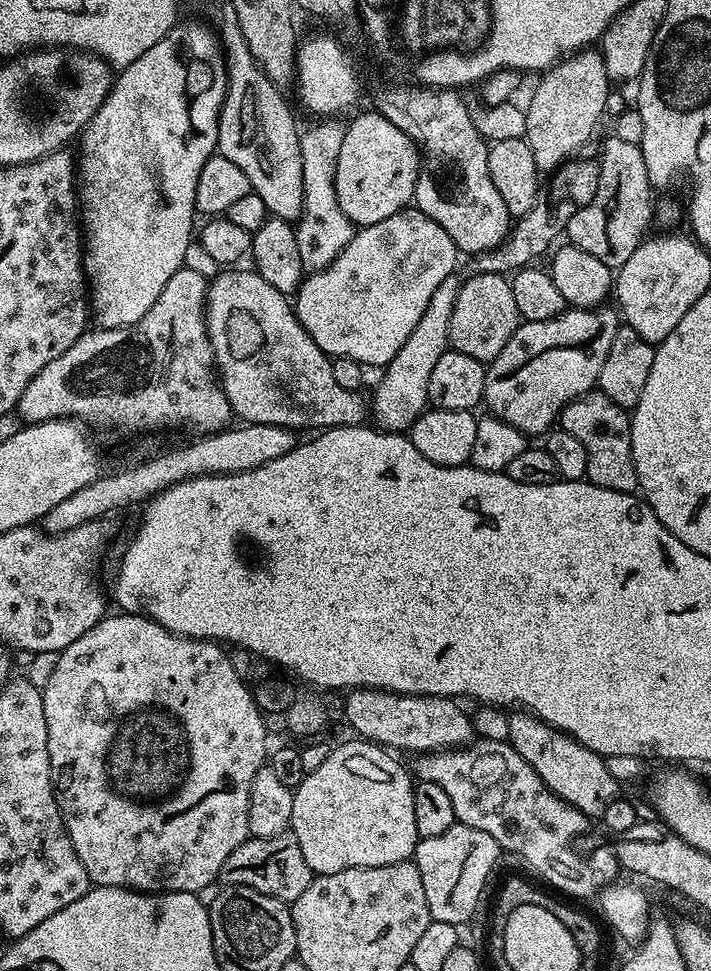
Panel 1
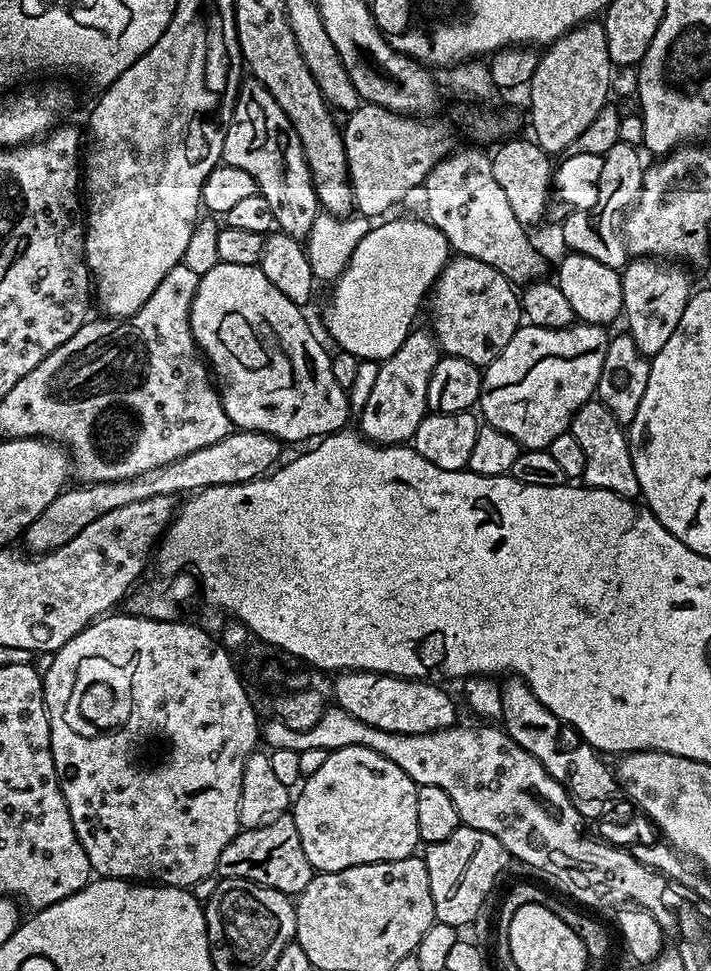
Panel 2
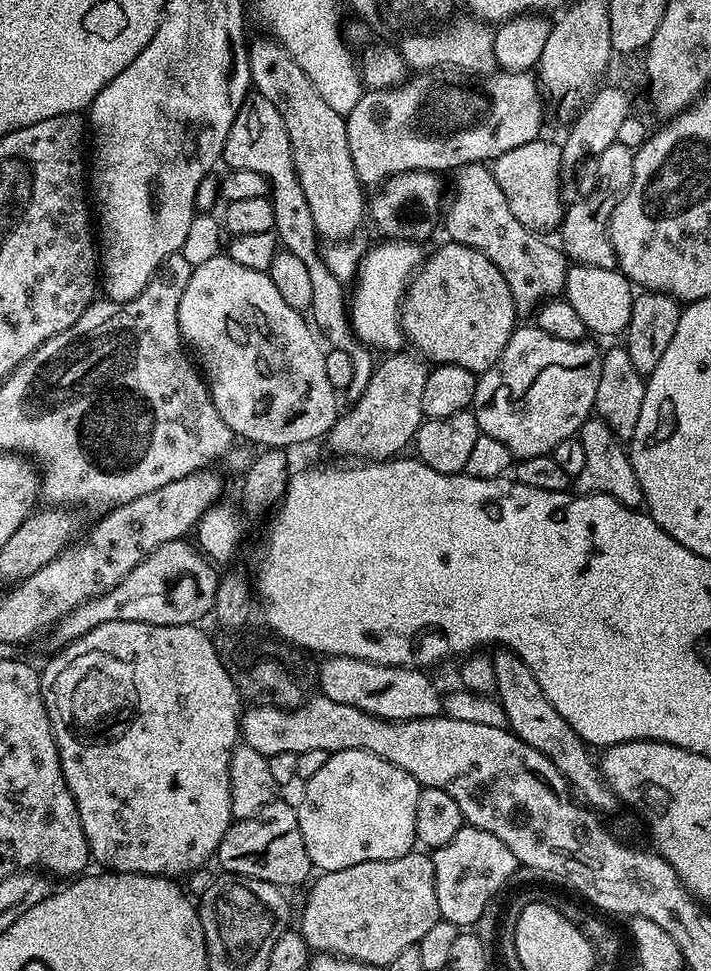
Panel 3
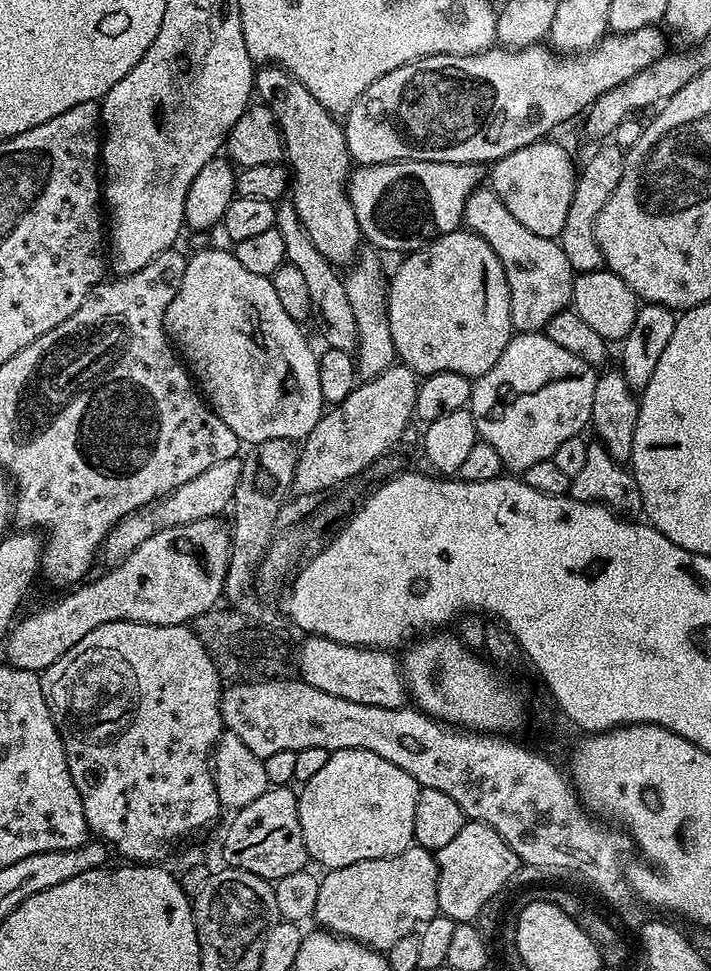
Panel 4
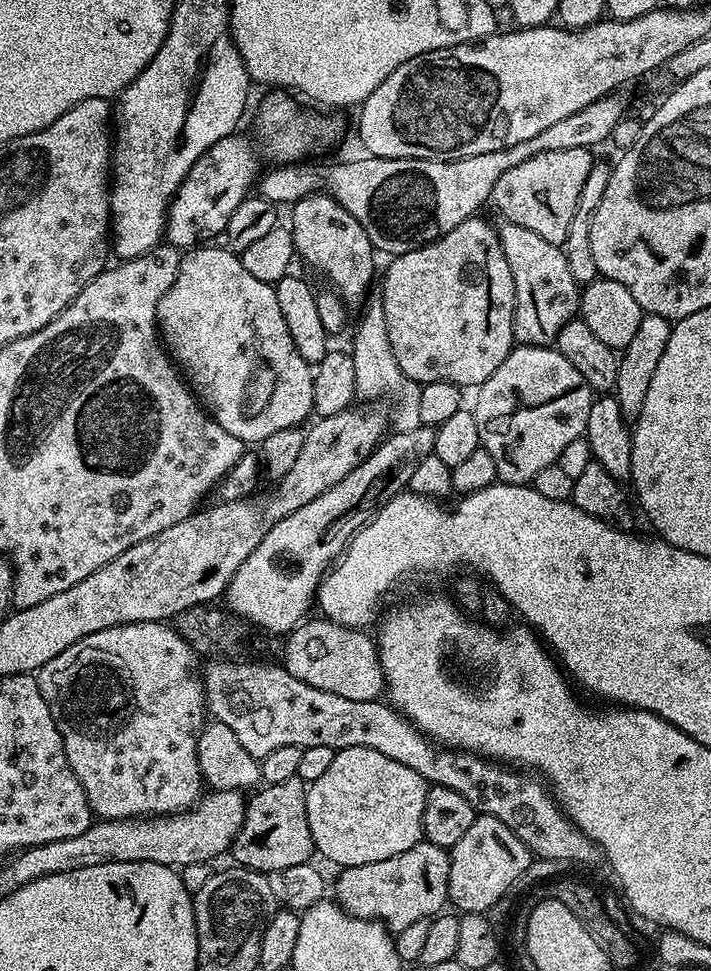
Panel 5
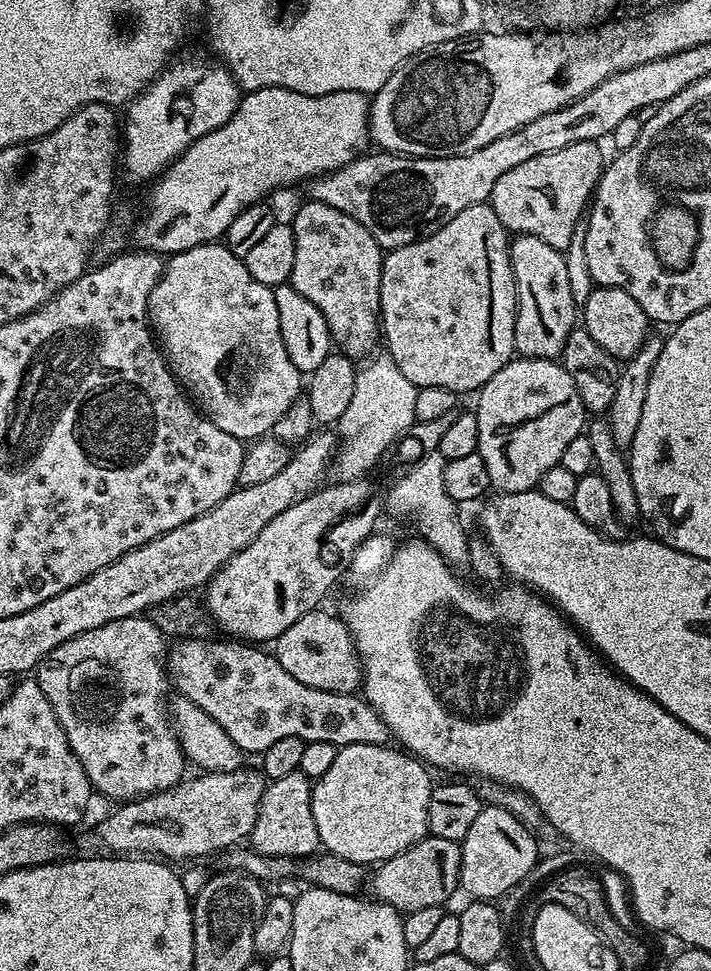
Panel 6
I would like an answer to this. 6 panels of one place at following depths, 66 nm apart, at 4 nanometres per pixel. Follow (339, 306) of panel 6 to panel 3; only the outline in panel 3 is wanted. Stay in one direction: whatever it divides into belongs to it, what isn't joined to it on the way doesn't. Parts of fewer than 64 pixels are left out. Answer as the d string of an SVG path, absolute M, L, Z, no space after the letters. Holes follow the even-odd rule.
M265 38L251 41L248 44L248 61L252 88L259 96L268 99L274 110L282 114L282 122L286 122L296 173L302 182L306 202L310 202L314 226L321 237L332 242L352 237L361 231L363 224L360 223L366 220L366 196L364 200L365 189L354 170L354 158L350 158L345 117L340 116L338 110L333 110L318 90L314 90L314 82L310 82L306 70L294 62L279 40Z

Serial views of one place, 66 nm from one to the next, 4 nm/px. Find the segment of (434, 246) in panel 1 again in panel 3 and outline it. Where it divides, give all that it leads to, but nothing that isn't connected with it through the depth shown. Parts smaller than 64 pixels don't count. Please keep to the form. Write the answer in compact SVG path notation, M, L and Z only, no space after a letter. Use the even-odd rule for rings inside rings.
M385 239L384 244L373 243L360 263L356 293L350 296L352 329L362 343L373 350L396 350L405 343L404 328L400 325L402 305L418 269L425 263L426 252L414 240Z

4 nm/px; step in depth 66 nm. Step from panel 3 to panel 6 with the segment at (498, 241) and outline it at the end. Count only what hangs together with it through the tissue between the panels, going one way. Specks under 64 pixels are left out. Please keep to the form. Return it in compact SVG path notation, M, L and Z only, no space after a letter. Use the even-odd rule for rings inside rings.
M517 235L508 249L516 283L515 355L526 360L556 360L578 324L578 306L570 294L564 254L542 238Z

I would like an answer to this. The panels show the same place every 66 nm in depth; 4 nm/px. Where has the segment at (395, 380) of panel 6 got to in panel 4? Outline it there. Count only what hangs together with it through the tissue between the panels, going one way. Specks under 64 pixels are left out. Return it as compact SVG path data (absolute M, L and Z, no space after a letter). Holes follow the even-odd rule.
M379 251L366 252L363 253L364 261L362 256L359 263L351 269L353 272L344 276L344 285L346 294L350 297L350 306L354 306L354 322L358 322L359 345L354 354L358 363L358 372L361 377L371 378L392 367L397 363L398 357L394 350L394 338L390 338L388 321L390 272L389 269L384 269L385 257Z

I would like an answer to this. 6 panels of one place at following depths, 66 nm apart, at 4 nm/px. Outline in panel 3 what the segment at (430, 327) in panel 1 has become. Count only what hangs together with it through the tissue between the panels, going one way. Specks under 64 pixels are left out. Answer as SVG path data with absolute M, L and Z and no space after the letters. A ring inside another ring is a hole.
M396 350L385 360L377 363L374 374L370 378L370 386L366 388L366 394L356 400L348 413L337 415L336 425L331 428L326 437L328 448L336 458L351 458L356 462L375 462L378 460L391 460L399 457L404 447L411 445L416 439L416 432L423 424L422 393L425 389L429 367L421 355L415 351Z

